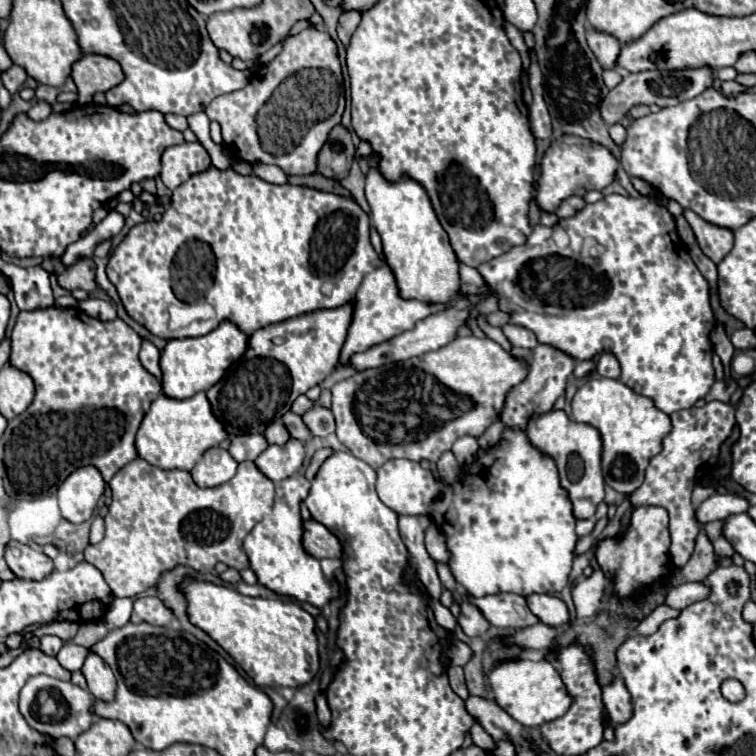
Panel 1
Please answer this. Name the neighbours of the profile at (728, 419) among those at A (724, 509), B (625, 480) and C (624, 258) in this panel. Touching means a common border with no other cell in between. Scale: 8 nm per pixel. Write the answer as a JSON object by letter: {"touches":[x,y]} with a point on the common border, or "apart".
{"A":{"touches":[695,517]},"B":{"touches":[653,456]},"C":{"touches":[681,409]}}

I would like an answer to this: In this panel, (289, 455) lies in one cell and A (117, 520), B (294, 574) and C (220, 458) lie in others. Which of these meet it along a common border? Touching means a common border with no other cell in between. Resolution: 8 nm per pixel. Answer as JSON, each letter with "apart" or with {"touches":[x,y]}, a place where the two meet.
{"A":{"touches":[263,473]},"B":{"touches":[287,477]},"C":"apart"}

